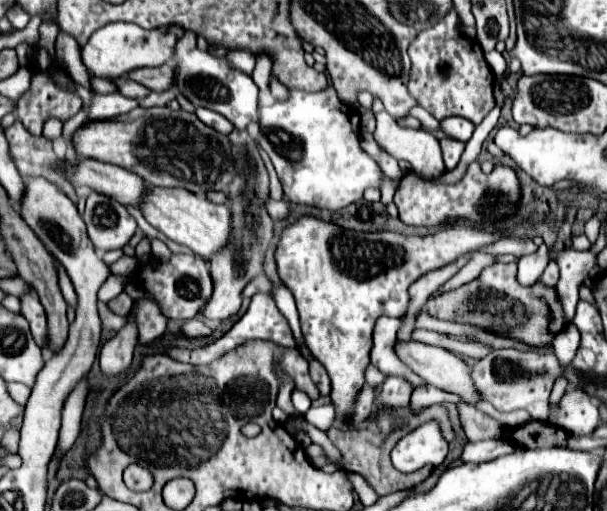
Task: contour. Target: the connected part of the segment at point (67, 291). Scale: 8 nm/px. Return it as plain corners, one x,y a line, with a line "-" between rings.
57,264
57,276
59,276
59,288
61,288
63,298
65,298
71,306
75,306
77,296
75,296
73,284
71,284
71,280
69,280
69,276
67,276
67,272
65,272
65,268
63,268
61,264

